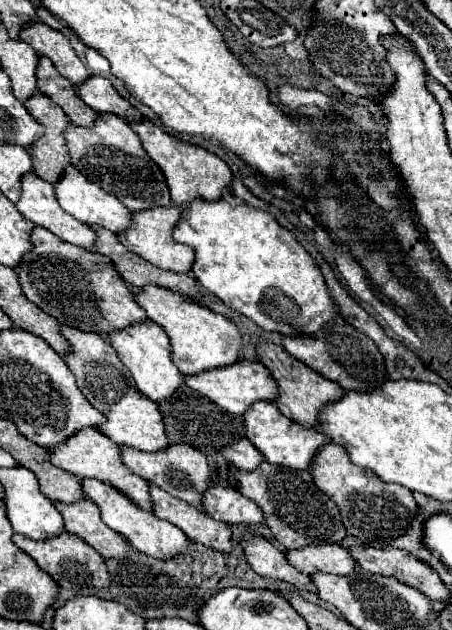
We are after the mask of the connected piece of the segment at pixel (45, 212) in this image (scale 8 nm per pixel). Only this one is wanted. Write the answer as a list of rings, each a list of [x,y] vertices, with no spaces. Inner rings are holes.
[[[26,172],[26,174],[22,176],[22,194],[20,194],[20,200],[18,200],[16,208],[18,208],[18,212],[20,212],[22,216],[26,216],[28,220],[32,220],[36,226],[42,226],[42,228],[50,230],[50,232],[56,234],[60,240],[70,242],[70,244],[78,244],[78,246],[82,246],[82,248],[86,248],[86,250],[92,250],[96,232],[94,232],[90,226],[86,226],[86,224],[74,220],[70,214],[66,214],[66,212],[58,206],[56,198],[54,198],[54,188],[52,188],[52,184],[50,184],[50,182],[44,182],[44,180],[38,178],[36,174]]]

